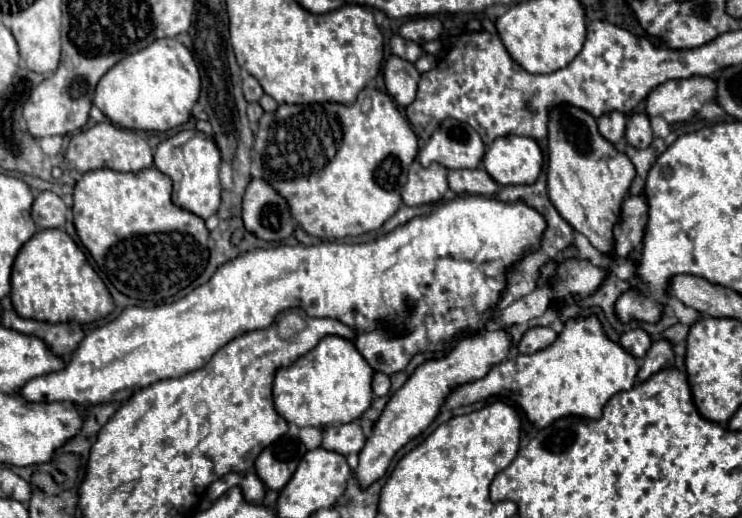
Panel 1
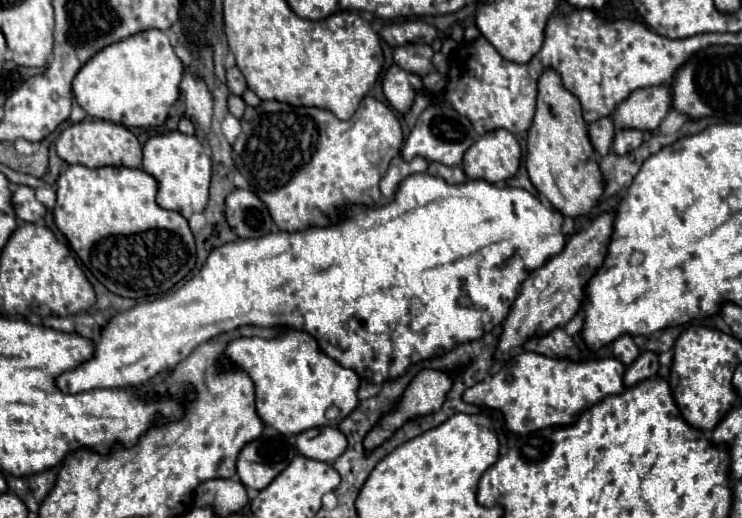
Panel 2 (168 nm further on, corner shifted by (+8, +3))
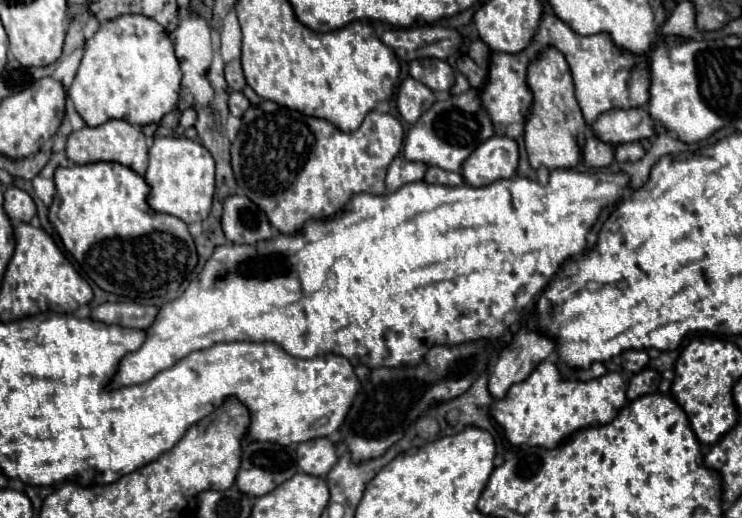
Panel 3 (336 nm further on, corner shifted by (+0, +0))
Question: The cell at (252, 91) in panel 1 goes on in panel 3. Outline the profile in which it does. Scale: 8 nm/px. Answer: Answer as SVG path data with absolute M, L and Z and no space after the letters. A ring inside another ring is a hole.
M230 61L226 63L226 81L228 81L228 87L232 91L242 91L246 87L246 77L242 73L242 67L240 67L240 61Z

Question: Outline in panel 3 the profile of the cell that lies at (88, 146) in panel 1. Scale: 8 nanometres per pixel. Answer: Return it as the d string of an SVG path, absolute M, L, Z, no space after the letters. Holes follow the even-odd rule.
M110 119L100 127L84 127L76 133L72 133L66 143L66 155L68 155L68 159L72 159L78 165L98 163L98 161L114 161L114 163L134 169L140 175L144 175L146 167L148 167L146 137L142 135L140 129L136 129L130 123L120 121L120 119Z

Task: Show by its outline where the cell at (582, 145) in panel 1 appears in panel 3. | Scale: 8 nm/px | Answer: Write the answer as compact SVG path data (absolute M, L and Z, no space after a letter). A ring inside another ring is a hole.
M552 47L546 49L540 59L530 63L528 85L534 93L534 107L526 121L524 143L526 143L526 153L528 153L532 169L546 167L548 171L552 171L552 169L576 167L582 159L582 147L580 147L582 139L576 129L580 129L580 125L586 125L586 123L574 97L572 75L564 55Z

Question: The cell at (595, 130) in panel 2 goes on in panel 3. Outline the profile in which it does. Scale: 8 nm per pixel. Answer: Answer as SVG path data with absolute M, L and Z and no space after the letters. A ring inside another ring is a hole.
M590 135L584 145L584 163L588 167L610 167L614 163L614 145L606 145L606 141L598 141L598 137Z

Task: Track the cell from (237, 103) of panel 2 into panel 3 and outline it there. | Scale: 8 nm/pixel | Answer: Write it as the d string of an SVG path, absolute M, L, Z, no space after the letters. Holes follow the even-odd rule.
M232 91L232 93L230 93L230 101L228 101L228 105L230 105L230 113L232 113L232 115L242 117L242 113L250 107L250 101L244 97L244 93L240 93L240 91Z

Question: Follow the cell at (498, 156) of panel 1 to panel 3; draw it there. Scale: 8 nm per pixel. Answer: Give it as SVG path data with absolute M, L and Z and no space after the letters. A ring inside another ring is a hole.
M490 137L462 165L466 185L478 187L502 177L514 177L518 167L518 143L510 137Z

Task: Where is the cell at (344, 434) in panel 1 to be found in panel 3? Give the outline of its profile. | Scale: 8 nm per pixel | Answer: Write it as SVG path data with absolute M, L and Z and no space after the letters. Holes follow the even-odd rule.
M312 439L298 445L298 465L308 475L326 477L326 473L338 463L336 445L326 439Z

